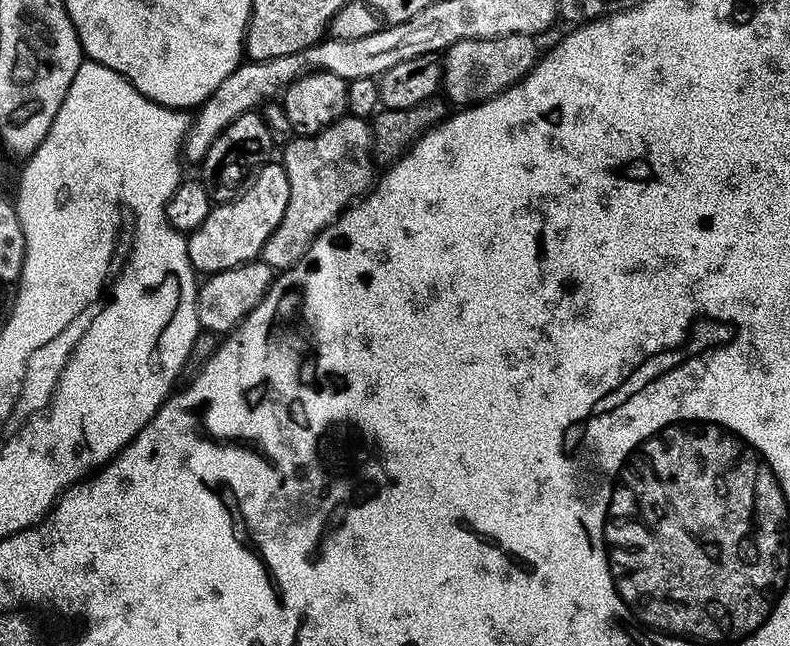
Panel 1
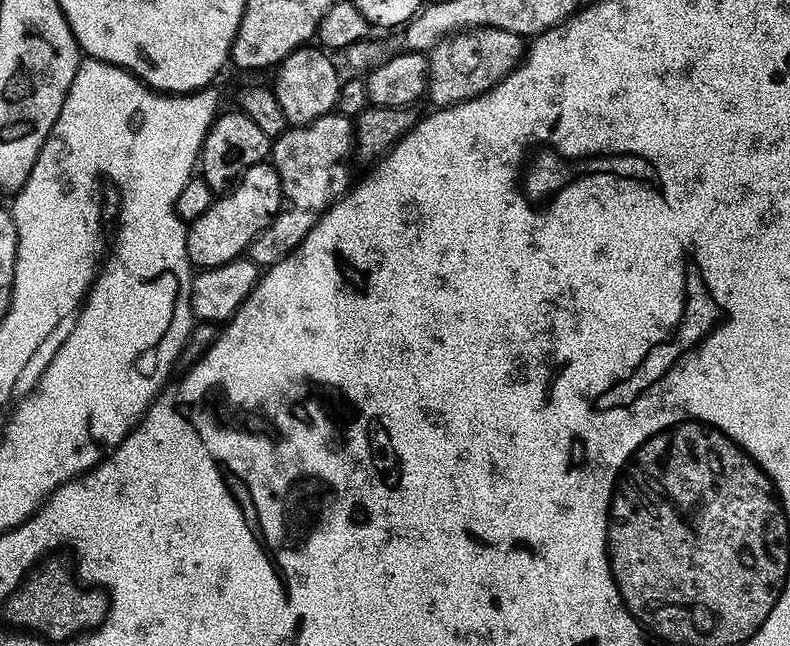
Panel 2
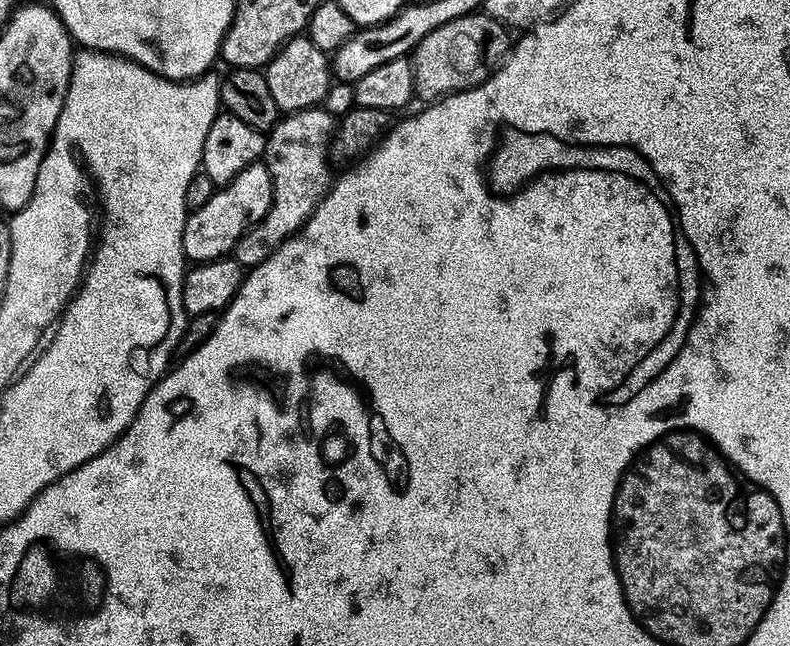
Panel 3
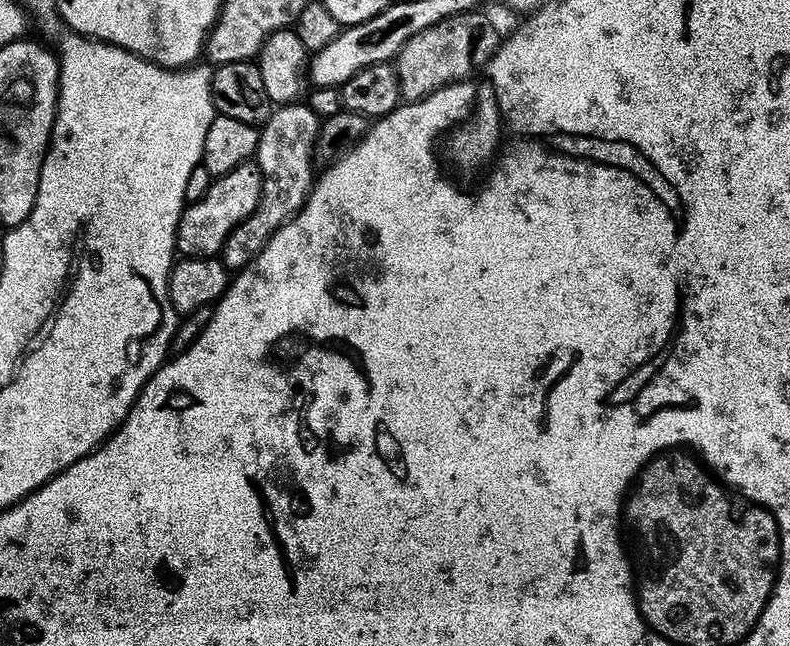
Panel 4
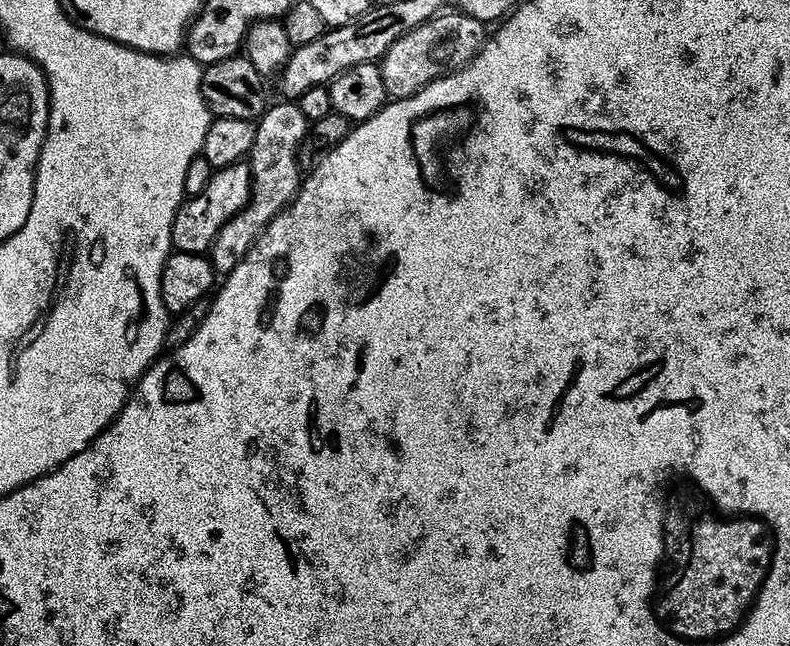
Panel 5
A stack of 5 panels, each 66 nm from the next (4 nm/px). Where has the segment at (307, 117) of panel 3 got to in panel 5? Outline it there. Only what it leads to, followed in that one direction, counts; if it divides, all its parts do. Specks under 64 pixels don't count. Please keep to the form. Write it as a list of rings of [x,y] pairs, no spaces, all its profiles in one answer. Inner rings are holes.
[[[279,103],[266,107],[263,115],[255,121],[254,146],[246,157],[252,175],[250,198],[246,206],[238,210],[238,214],[234,214],[234,218],[230,218],[222,230],[218,230],[218,238],[214,238],[207,250],[207,258],[217,277],[230,275],[234,266],[246,258],[266,226],[270,226],[272,219],[292,201],[301,186],[302,171],[298,164],[298,152],[300,144],[308,135],[310,121],[302,114],[299,103]]]

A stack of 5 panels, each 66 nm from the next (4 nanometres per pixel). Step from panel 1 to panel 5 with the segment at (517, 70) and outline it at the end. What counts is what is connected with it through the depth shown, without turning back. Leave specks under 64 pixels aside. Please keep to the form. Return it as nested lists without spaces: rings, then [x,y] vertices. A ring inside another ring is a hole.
[[[445,10],[422,22],[422,26],[406,30],[406,34],[402,34],[398,42],[392,43],[390,50],[386,50],[386,54],[378,61],[382,82],[386,85],[389,97],[393,100],[410,98],[438,77],[447,76],[449,72],[469,64],[484,44],[484,28],[485,21],[470,18],[470,14],[459,10]]]

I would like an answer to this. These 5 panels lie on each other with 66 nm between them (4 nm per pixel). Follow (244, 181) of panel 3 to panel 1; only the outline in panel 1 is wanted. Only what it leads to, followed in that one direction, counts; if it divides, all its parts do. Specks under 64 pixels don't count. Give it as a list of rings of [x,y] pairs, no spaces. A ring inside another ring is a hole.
[[[265,163],[255,179],[234,199],[224,204],[213,203],[202,226],[187,233],[190,262],[197,273],[230,270],[259,257],[262,246],[266,246],[266,238],[274,234],[278,222],[282,222],[282,214],[286,214],[286,206],[290,206],[290,178],[283,163],[272,163]]]

